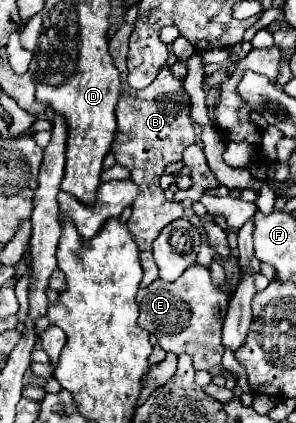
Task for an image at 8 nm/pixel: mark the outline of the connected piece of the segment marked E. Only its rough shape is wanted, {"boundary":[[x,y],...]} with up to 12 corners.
{"boundary":[[194,263],[138,291],[138,325],[222,375],[230,295]]}

